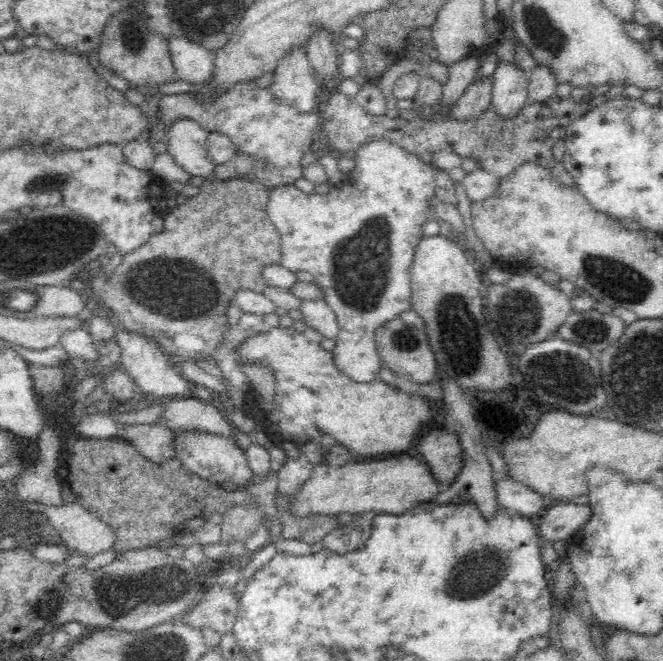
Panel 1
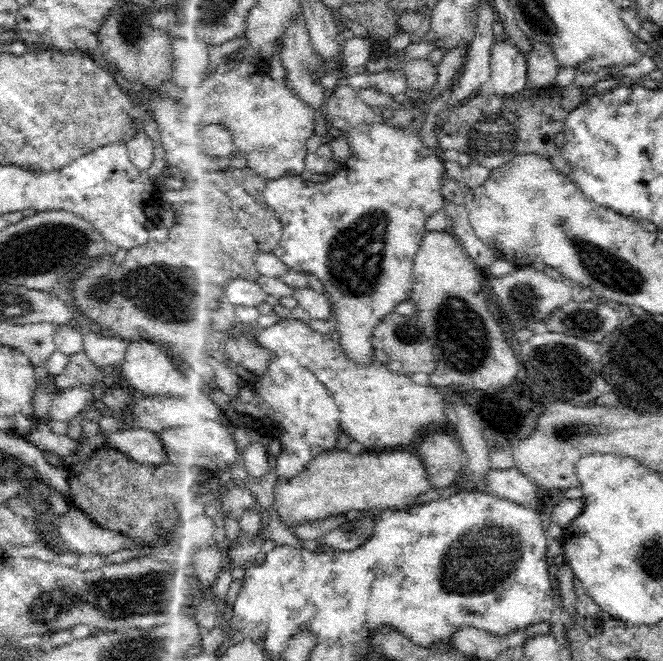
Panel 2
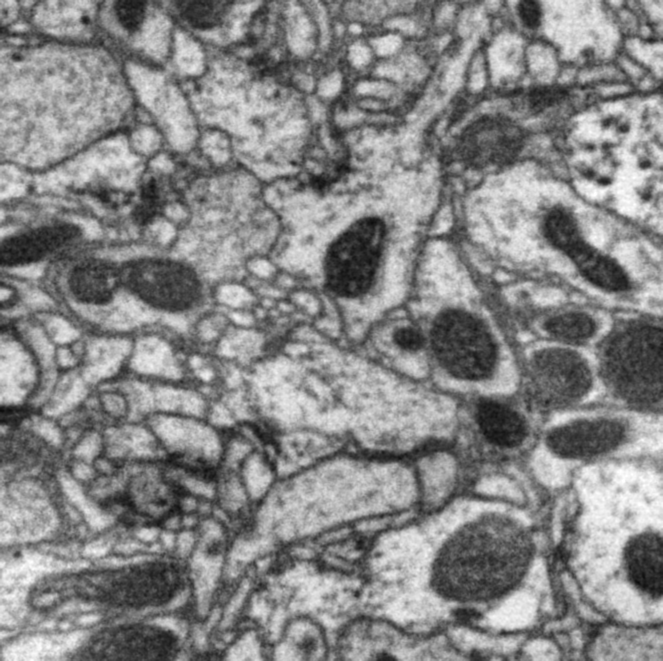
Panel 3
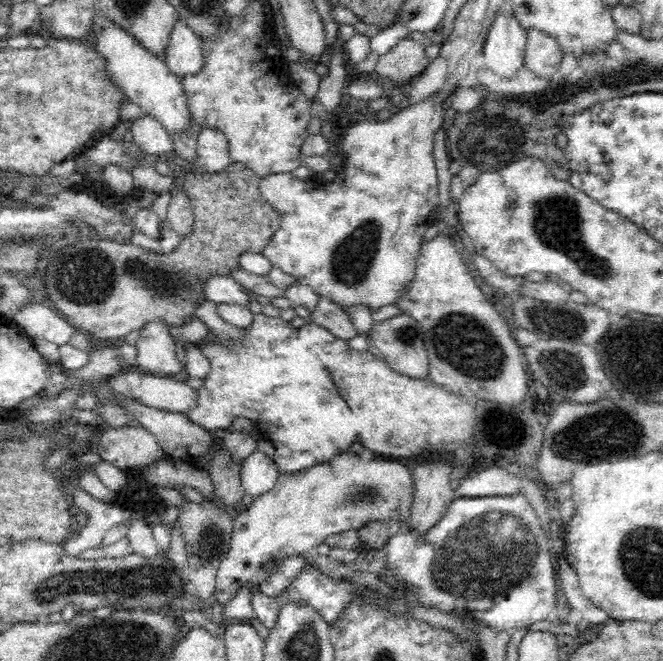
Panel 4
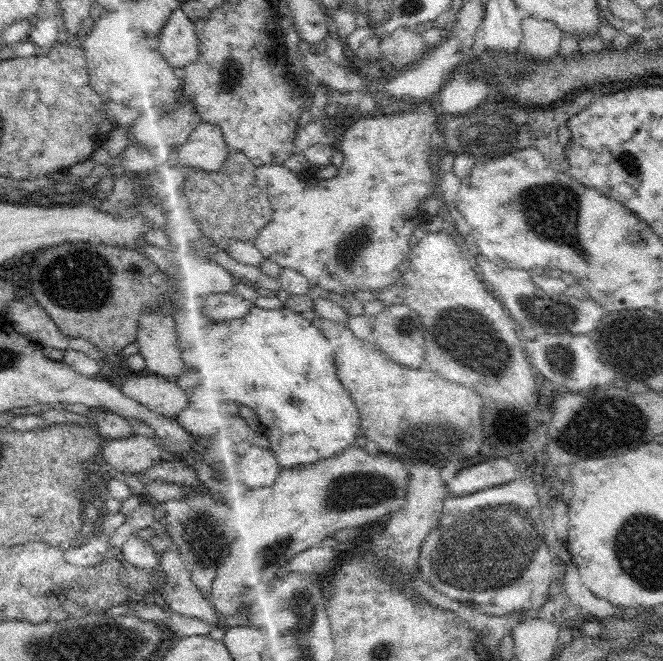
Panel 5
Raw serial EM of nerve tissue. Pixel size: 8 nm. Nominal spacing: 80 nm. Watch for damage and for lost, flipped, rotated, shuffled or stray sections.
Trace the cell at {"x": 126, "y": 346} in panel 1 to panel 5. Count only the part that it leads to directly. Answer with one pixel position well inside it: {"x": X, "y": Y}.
{"x": 157, "y": 339}

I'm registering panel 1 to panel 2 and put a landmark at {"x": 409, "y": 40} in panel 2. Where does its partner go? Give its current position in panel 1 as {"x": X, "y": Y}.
{"x": 409, "y": 47}

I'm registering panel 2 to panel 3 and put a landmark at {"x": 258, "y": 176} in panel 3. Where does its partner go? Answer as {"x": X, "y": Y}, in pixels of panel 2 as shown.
{"x": 258, "y": 169}

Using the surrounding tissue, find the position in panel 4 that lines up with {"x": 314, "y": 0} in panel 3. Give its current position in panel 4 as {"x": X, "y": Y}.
{"x": 314, "y": 0}

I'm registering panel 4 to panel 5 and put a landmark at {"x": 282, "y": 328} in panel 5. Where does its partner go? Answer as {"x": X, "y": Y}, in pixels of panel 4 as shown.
{"x": 284, "y": 334}

